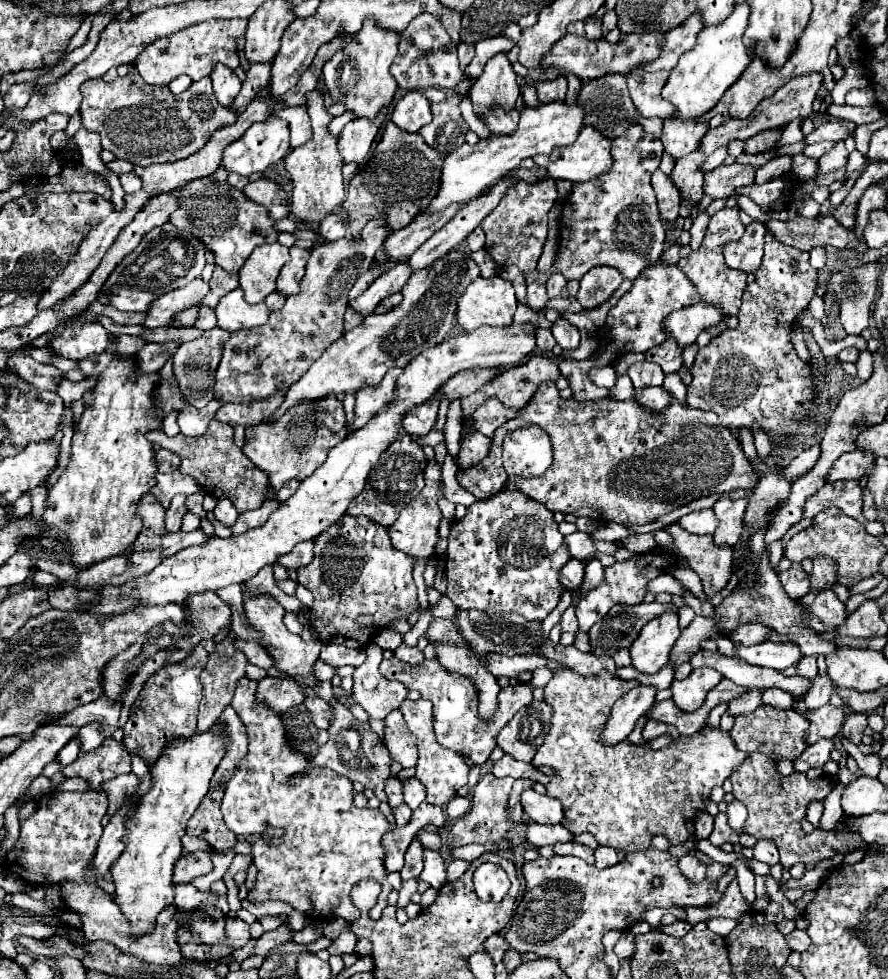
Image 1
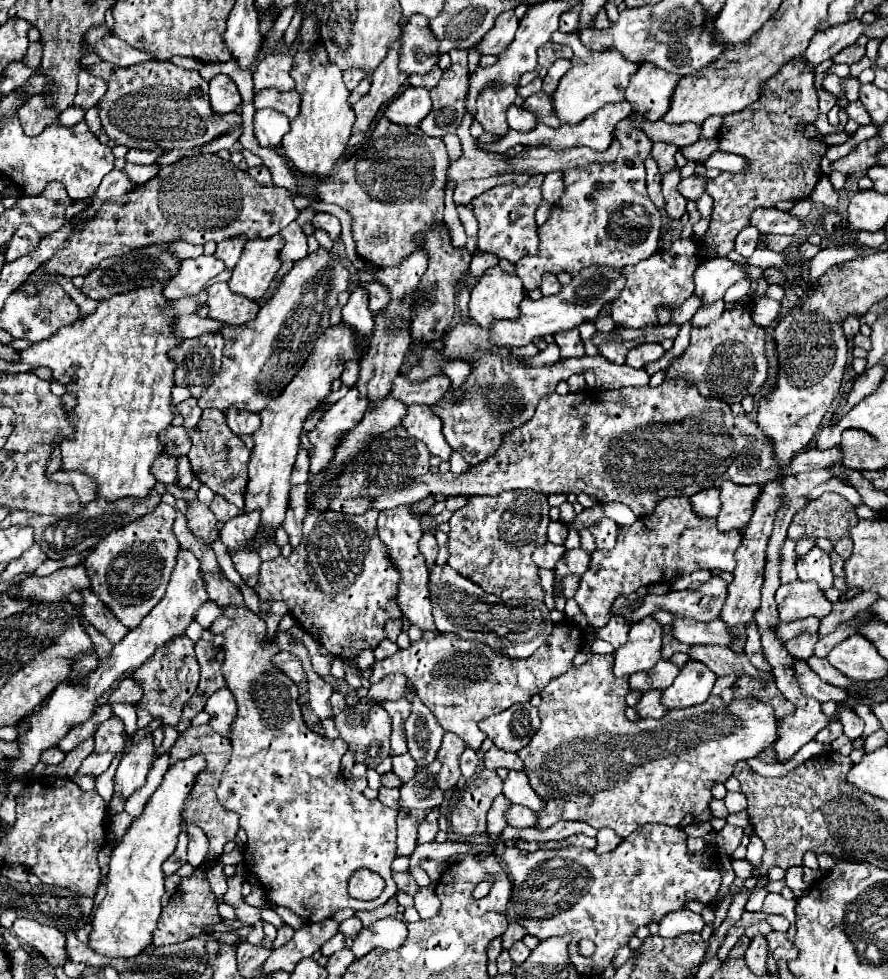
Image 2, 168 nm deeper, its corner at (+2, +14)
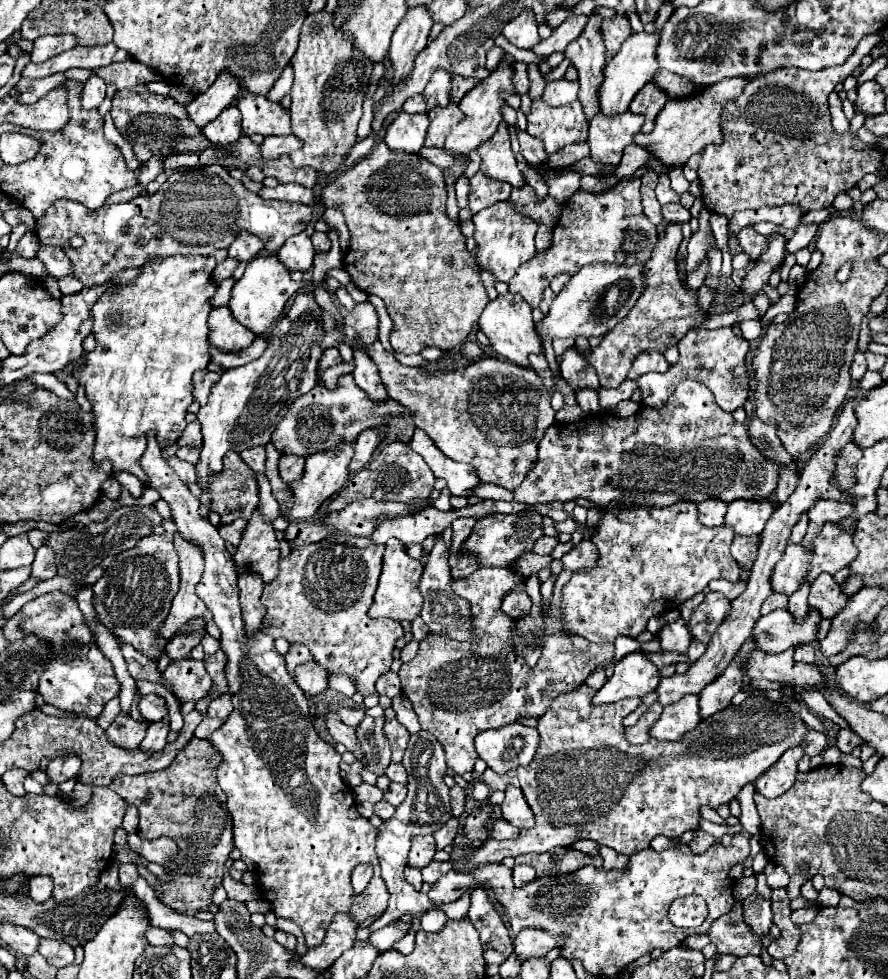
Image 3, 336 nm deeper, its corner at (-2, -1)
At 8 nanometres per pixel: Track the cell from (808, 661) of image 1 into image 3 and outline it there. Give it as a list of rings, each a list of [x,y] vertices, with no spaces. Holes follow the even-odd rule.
[[[802,644],[800,648],[796,648],[794,660],[796,660],[796,662],[808,662],[808,664],[814,664],[814,662],[816,662],[814,646],[812,646],[812,644]]]

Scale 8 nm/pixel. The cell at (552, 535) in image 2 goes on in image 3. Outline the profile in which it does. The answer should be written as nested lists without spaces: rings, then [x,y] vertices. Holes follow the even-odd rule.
[[[542,536],[538,542],[536,542],[536,554],[540,556],[548,556],[552,554],[552,550],[558,546],[558,538],[550,538],[550,536]]]

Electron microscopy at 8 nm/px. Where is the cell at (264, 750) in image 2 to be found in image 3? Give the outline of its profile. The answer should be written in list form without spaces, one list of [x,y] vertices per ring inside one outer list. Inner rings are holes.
[[[152,432],[148,434],[148,448],[140,458],[140,466],[148,474],[148,486],[156,488],[162,500],[168,502],[180,536],[198,546],[204,556],[204,572],[202,580],[196,586],[196,592],[204,600],[206,608],[214,616],[216,626],[220,628],[220,646],[228,658],[224,674],[234,704],[232,716],[228,716],[228,720],[216,732],[210,734],[208,742],[224,758],[224,762],[218,766],[216,776],[220,788],[228,798],[226,804],[234,822],[234,846],[242,852],[244,858],[256,864],[256,880],[262,888],[262,896],[270,904],[270,910],[278,918],[288,918],[296,922],[304,932],[308,948],[314,948],[324,940],[334,914],[350,914],[352,920],[364,922],[368,918],[382,916],[388,910],[390,894],[380,876],[380,864],[374,852],[378,828],[374,828],[368,822],[368,818],[360,816],[354,794],[340,776],[342,756],[316,734],[308,712],[308,700],[304,692],[300,692],[292,676],[286,672],[284,656],[276,652],[274,638],[264,634],[262,630],[258,630],[252,636],[246,634],[240,612],[240,592],[236,584],[238,574],[232,554],[226,550],[226,544],[220,538],[216,526],[212,526],[210,520],[200,514],[200,500],[192,496],[188,486],[164,462],[160,446],[156,444],[156,440],[152,440]],[[358,864],[370,864],[374,868],[370,884],[360,894],[354,892],[350,880],[350,874]]]

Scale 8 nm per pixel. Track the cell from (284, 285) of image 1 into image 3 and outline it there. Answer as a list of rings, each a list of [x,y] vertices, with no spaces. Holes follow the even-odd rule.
[[[300,232],[292,236],[276,254],[290,270],[300,270],[308,272],[312,268],[312,258],[314,258],[314,246],[306,232]]]

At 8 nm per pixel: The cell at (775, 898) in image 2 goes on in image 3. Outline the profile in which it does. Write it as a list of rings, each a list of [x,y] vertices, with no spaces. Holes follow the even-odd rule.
[[[802,908],[802,910],[794,910],[792,912],[792,922],[794,924],[806,924],[806,922],[812,922],[814,920],[814,916],[816,916],[816,908],[810,908],[810,910],[806,910],[806,908]]]

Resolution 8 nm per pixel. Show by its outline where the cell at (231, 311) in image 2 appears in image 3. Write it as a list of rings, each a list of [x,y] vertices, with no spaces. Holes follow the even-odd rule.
[[[228,306],[212,308],[208,316],[208,328],[210,328],[208,340],[226,352],[244,350],[256,338],[256,334],[252,334],[248,328],[244,328],[240,322],[234,320]]]

